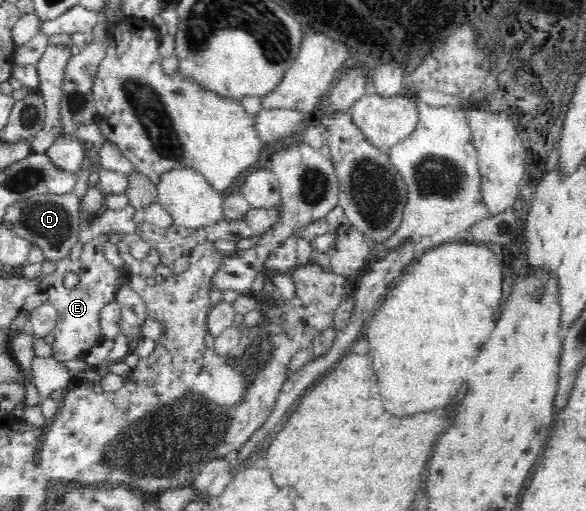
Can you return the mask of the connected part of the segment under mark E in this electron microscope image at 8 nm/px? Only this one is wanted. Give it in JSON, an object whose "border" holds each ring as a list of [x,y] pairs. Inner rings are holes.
{"border":[[[92,240],[88,244],[78,242],[71,251],[71,255],[60,260],[56,264],[56,268],[52,274],[44,276],[40,282],[40,290],[48,295],[48,302],[52,303],[57,310],[57,319],[55,327],[52,329],[54,334],[54,344],[51,345],[51,352],[48,356],[53,356],[56,360],[68,362],[74,358],[83,358],[89,351],[89,348],[98,345],[104,338],[99,325],[99,312],[107,303],[114,300],[117,286],[126,282],[126,273],[123,268],[118,268],[109,263],[104,257],[103,246],[97,240]],[[74,272],[78,276],[78,282],[74,288],[66,288],[64,286],[64,274]]]}

